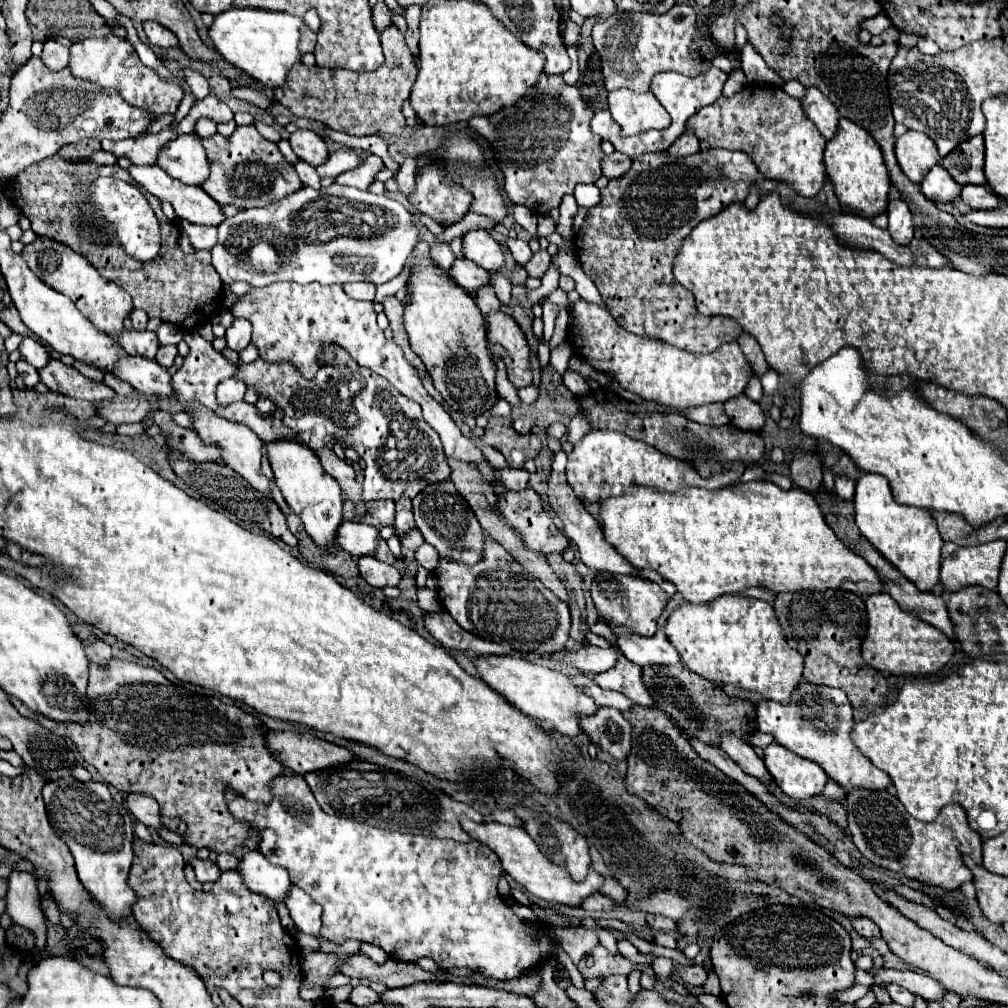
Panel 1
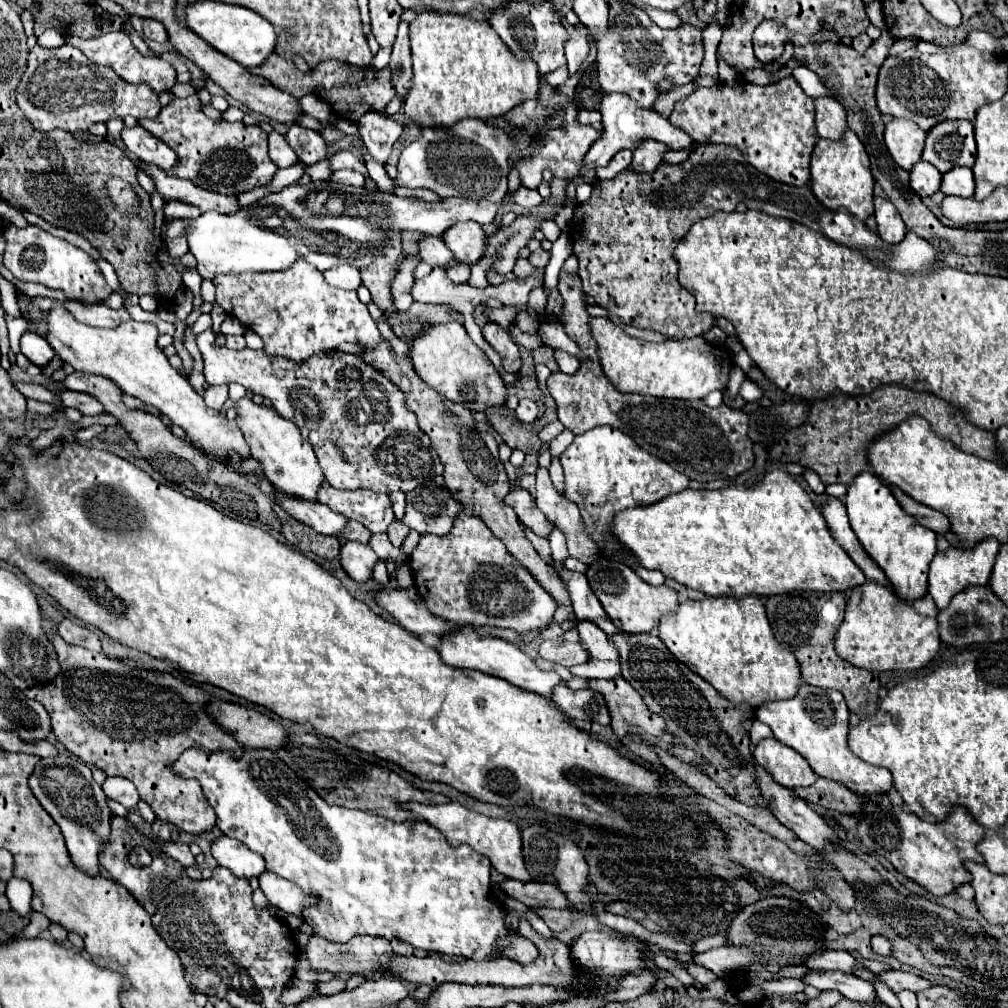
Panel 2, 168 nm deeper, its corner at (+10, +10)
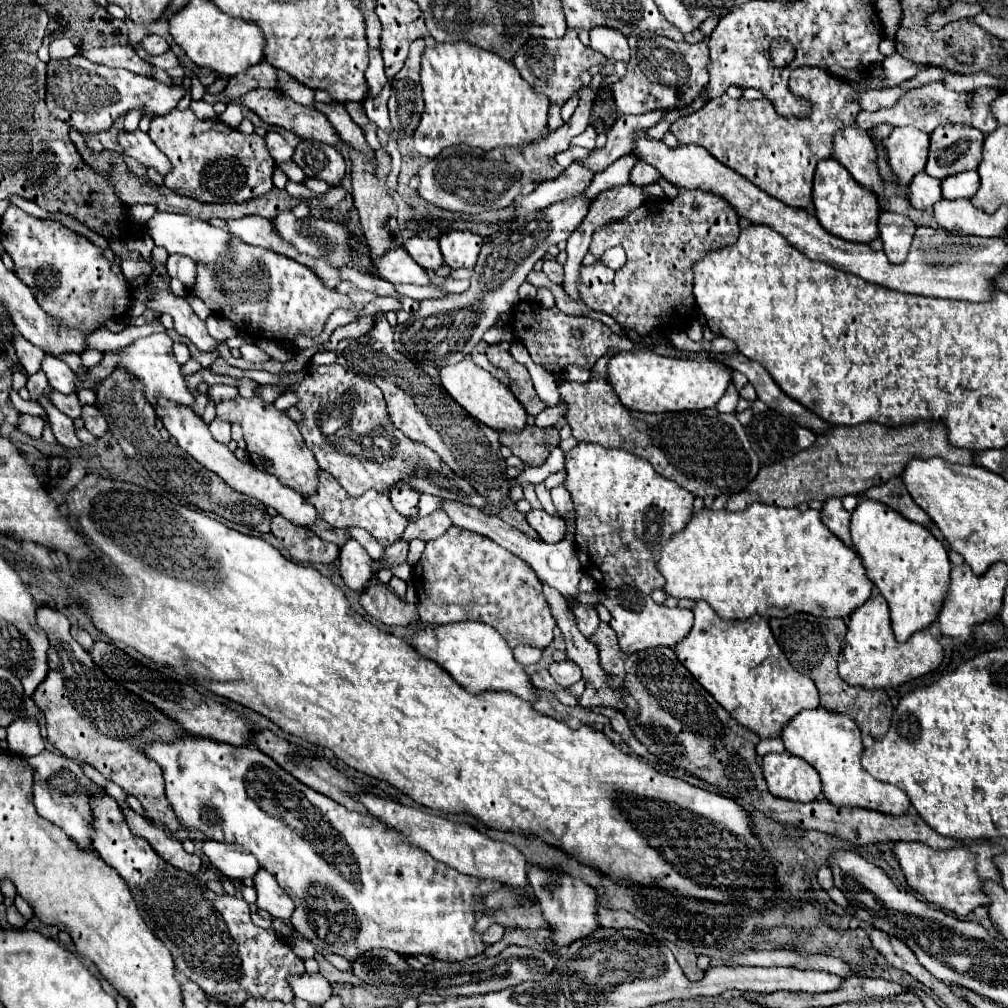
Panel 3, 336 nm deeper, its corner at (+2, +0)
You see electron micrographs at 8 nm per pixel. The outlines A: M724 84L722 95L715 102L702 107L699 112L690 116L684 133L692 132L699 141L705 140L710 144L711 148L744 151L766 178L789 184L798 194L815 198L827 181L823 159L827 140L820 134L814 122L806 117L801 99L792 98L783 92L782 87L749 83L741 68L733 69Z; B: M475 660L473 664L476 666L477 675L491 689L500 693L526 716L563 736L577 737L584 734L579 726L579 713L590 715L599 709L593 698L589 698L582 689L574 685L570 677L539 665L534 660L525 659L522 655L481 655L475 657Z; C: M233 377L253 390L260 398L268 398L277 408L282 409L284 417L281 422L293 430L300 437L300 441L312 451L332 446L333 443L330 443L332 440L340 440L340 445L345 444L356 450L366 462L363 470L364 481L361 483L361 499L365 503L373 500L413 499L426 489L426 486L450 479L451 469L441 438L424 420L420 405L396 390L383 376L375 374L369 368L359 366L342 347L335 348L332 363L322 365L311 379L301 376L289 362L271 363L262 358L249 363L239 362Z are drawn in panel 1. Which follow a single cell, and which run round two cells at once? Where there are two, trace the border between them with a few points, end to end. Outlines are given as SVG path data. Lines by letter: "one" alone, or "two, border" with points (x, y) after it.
A: two, border (749, 83), (730, 96), (722, 95)
B: one
C: one

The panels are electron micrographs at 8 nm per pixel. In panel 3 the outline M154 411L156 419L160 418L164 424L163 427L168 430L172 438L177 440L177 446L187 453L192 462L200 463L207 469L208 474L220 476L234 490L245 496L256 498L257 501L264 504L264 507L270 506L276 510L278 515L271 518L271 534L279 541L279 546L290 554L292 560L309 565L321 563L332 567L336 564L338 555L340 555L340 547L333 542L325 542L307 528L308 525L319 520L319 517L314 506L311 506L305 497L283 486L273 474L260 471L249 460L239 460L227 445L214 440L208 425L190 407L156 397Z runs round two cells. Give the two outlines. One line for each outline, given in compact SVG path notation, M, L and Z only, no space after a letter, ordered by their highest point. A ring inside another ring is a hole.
M156 397L154 411L156 419L160 418L162 424L164 424L163 427L168 430L172 438L177 440L177 446L187 453L192 462L198 462L205 467L208 474L220 476L234 490L245 494L245 496L256 498L257 501L264 504L264 507L274 508L278 515L296 525L307 527L319 520L314 506L311 506L305 497L295 492L295 490L283 486L273 474L260 471L249 460L239 460L227 445L216 442L208 425L190 407L169 401L169 399Z
M280 515L271 518L271 534L279 541L279 546L290 554L292 560L299 563L321 563L332 567L340 555L337 544L325 542L307 527L289 522Z

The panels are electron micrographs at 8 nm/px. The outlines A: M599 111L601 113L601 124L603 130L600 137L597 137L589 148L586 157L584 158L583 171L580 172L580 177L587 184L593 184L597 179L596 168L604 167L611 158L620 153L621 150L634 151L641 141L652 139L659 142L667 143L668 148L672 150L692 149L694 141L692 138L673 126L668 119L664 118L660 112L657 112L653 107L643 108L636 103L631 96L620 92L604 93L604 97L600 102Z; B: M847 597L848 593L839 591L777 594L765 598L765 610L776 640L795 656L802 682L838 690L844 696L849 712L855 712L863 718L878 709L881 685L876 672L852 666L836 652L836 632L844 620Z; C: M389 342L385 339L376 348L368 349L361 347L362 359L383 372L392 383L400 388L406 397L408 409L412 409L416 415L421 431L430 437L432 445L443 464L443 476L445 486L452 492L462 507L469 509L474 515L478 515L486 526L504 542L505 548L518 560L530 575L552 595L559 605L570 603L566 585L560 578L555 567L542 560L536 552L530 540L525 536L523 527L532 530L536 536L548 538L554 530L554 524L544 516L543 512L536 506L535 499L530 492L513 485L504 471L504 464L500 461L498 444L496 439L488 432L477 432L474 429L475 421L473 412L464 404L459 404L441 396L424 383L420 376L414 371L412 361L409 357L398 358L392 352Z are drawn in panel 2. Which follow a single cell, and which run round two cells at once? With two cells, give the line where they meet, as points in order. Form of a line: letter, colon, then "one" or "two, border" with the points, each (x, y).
A: one
B: one
C: two, border (512, 484), (503, 501), (513, 510), (517, 520), (523, 526)

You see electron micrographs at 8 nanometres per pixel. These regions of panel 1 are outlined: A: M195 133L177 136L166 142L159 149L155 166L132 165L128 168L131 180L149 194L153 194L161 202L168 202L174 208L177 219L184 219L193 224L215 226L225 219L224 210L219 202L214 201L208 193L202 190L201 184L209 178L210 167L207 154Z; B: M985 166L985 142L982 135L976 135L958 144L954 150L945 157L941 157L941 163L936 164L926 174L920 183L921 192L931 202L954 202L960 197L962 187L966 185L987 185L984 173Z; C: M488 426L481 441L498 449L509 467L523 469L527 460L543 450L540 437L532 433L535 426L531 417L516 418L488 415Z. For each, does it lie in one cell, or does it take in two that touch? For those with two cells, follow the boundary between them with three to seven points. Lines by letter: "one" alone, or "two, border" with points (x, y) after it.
A: two, border (156, 165), (159, 165), (171, 177), (187, 184), (200, 186)
B: two, border (941, 163), (941, 166), (961, 187)
C: two, border (513, 421), (512, 426), (519, 433), (531, 433)

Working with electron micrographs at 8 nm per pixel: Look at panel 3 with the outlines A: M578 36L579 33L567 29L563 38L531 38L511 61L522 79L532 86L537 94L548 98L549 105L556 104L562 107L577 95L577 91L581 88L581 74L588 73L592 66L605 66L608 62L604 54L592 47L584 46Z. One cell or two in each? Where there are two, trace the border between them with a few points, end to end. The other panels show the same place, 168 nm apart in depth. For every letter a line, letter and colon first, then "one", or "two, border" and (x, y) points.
A: one

